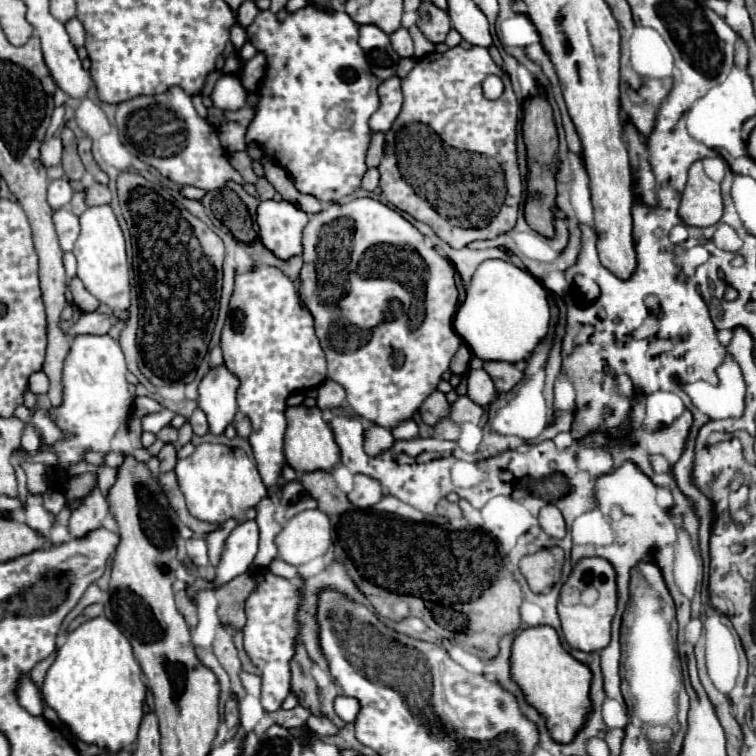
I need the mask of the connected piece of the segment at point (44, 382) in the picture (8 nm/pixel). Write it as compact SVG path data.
M36 371L36 373L32 373L30 379L28 379L28 387L30 387L32 393L36 393L36 395L44 395L44 393L48 391L48 377L46 377L46 373L44 373L44 371Z

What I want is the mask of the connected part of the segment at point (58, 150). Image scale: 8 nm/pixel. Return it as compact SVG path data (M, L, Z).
M52 137L52 139L44 141L42 149L40 149L40 157L42 157L42 163L46 167L58 165L60 159L62 159L62 141L58 137Z

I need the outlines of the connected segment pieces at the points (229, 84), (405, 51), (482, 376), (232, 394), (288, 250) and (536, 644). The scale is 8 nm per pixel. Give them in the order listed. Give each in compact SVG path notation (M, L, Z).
M222 75L216 81L212 101L222 110L238 110L246 103L246 89L236 75Z
M400 27L398 31L394 31L390 35L390 41L394 45L394 51L400 55L400 57L412 57L414 55L414 45L412 45L412 37L408 33L408 29Z
M470 369L468 371L468 393L466 393L476 405L488 407L496 399L496 389L492 379L484 369Z
M222 365L210 369L198 389L198 407L206 413L210 433L222 435L236 415L238 379Z
M262 201L258 207L260 241L280 259L302 253L302 229L308 215L288 201Z
M526 627L512 641L510 677L522 689L524 699L546 721L550 737L556 743L570 743L578 729L584 725L590 711L590 681L588 665L576 661L560 643L552 627Z

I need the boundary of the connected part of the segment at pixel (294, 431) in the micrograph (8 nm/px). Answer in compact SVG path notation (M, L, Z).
M288 407L286 409L286 433L284 433L284 459L298 473L310 473L314 469L322 469L326 473L334 471L334 465L340 463L340 449L334 441L330 425L322 419L322 411L318 407Z

